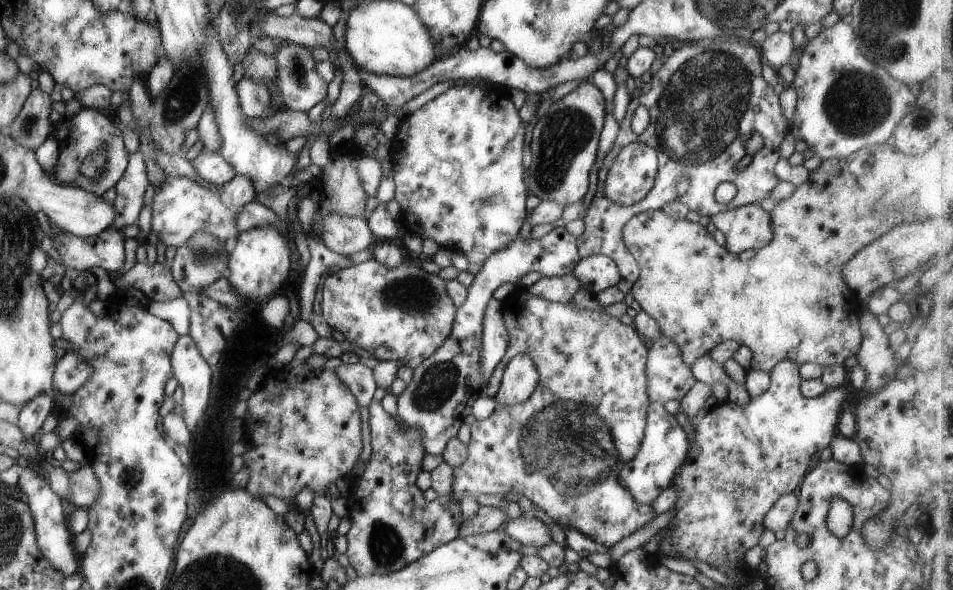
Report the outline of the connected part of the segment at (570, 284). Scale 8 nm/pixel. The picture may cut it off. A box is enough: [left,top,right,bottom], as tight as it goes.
[526,272,580,303]

